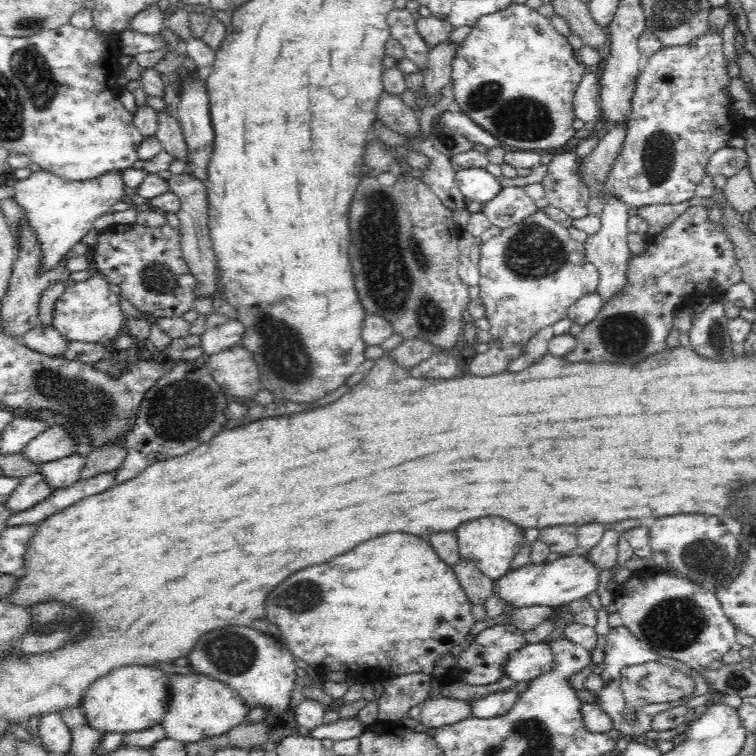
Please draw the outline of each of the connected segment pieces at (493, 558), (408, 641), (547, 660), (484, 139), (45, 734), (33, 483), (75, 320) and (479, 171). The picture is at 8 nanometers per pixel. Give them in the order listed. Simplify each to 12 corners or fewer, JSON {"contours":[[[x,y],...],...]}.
{"contours":[[[504,518],[456,528],[460,559],[493,580],[530,542]],[[392,532],[292,574],[265,617],[323,673],[432,675],[475,623]],[[540,641],[512,652],[504,675],[530,681],[554,668],[552,648]],[[444,110],[440,121],[473,144],[503,148],[502,141],[460,111]],[[60,713],[38,716],[44,748],[67,753],[72,731]],[[38,472],[25,476],[5,503],[18,513],[54,490]],[[95,266],[67,286],[51,324],[69,341],[122,334],[119,295]],[[482,168],[455,176],[463,196],[486,204],[502,190]]]}

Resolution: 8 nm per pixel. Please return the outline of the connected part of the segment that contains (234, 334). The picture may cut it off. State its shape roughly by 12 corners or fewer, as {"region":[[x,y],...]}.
{"region":[[238,319],[207,328],[200,347],[209,357],[240,345],[244,325]]}

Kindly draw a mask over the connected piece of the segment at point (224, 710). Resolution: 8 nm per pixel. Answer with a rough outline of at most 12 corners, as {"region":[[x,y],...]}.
{"region":[[167,674],[162,728],[186,744],[220,736],[251,710],[232,687]]}

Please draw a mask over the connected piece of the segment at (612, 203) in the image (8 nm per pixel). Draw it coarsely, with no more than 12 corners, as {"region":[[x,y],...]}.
{"region":[[610,196],[600,230],[585,240],[599,272],[597,295],[628,284],[629,206]]}

